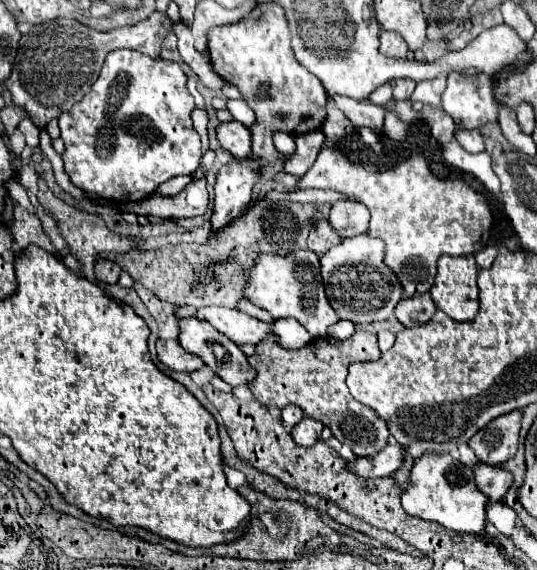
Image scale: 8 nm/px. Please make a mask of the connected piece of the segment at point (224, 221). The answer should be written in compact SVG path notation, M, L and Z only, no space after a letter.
M235 160L217 174L215 184L215 206L211 214L211 236L217 236L229 226L251 202L251 190L259 180L259 172L249 168L249 162Z

